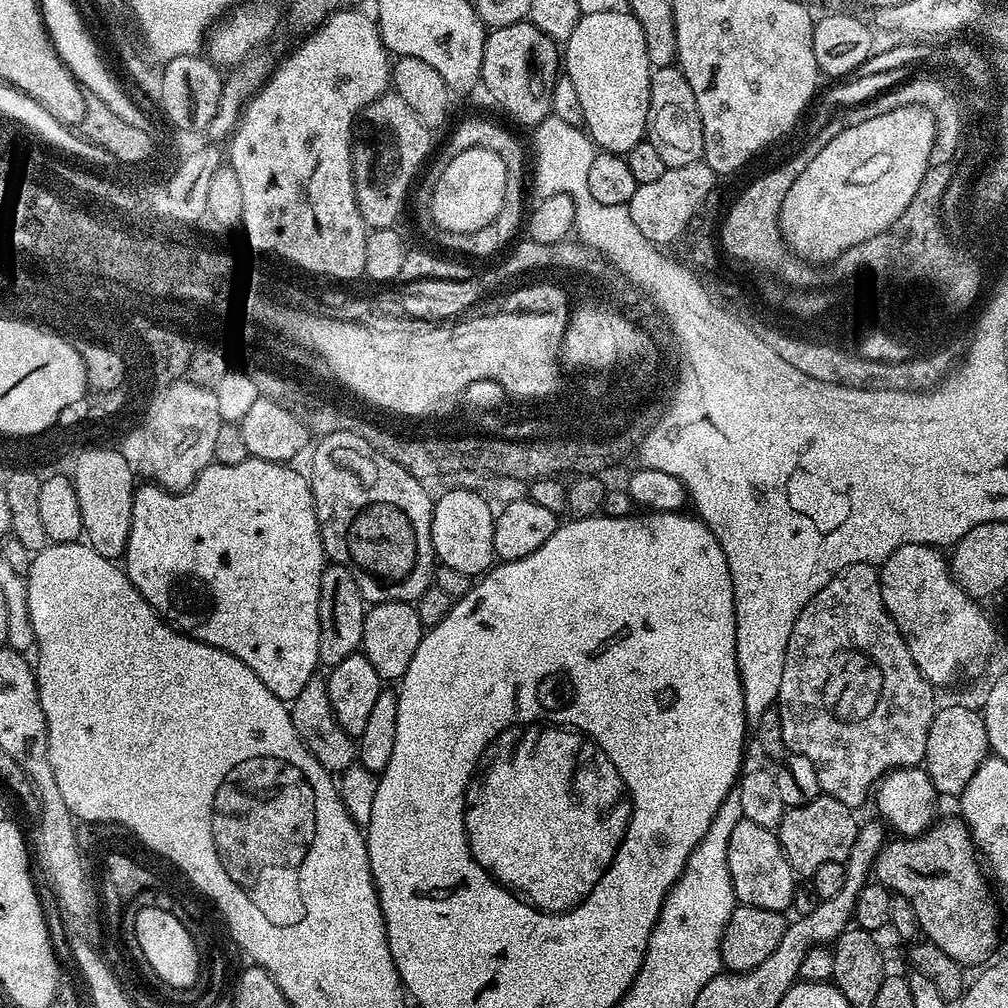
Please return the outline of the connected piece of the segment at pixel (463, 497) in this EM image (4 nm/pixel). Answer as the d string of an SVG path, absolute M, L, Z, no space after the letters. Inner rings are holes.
M452 488L439 497L435 497L432 506L432 550L435 559L443 567L458 570L462 574L476 578L489 571L494 564L494 508L482 497L468 488Z

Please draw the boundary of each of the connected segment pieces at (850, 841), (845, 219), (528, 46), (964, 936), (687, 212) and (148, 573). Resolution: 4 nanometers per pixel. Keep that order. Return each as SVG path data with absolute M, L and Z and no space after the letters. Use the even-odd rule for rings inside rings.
M821 794L796 808L788 808L778 825L780 845L790 862L793 873L810 878L818 866L826 862L843 862L854 846L858 827L857 813L842 802ZM801 872L801 873L800 873ZM804 875L804 876L802 876Z
M920 105L902 106L898 110L890 110L890 114L866 118L866 122L850 126L850 130L842 130L838 138L830 138L830 142L810 158L810 166L794 178L794 186L790 186L790 190L786 190L786 198L782 198L780 236L787 251L804 260L831 262L867 239L875 240L911 204L933 163L935 148L935 119Z
M528 20L493 28L485 35L480 71L482 88L520 124L535 126L548 119L552 110L552 91L561 68L562 52L557 41L543 36Z
M937 819L922 836L889 839L876 856L874 880L889 892L906 898L910 906L914 906L914 914L918 918L921 933L926 937L927 943L938 946L942 954L950 954L950 958L954 958L958 966L980 963L983 965L993 959L992 951L1000 944L1000 912L992 908L993 889L986 879L981 857L968 832L968 826L963 819L955 819Z
M703 159L694 161L688 166L679 166L678 169L665 168L662 178L654 182L637 184L627 210L634 226L651 244L665 246L681 239L688 230L688 223L693 218L702 200L712 189L717 187L717 173L710 170Z
M249 458L246 462L238 462L238 466L226 466L213 463L193 482L185 492L167 492L157 484L144 482L137 487L132 498L132 521L130 522L130 538L122 557L122 567L125 574L134 582L134 586L150 602L155 612L164 617L173 628L194 638L198 642L206 642L218 650L226 650L234 654L279 700L291 702L302 694L302 686L317 675L316 668L320 664L318 654L318 634L320 633L320 579L326 567L326 557L320 527L316 517L316 503L312 497L312 486L307 475L295 472L292 466L275 460L257 460Z

